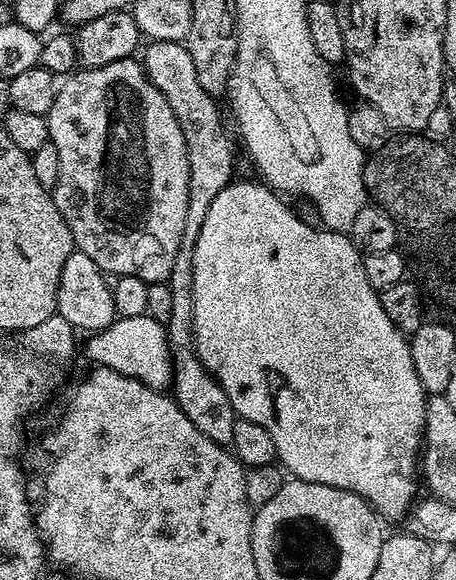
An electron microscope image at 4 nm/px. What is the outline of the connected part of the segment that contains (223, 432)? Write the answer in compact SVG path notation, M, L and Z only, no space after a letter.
M150 41L145 47L141 52L140 62L146 68L146 75L152 81L152 85L156 85L156 89L164 93L164 101L172 105L176 121L180 121L180 133L184 133L190 170L184 237L180 237L180 249L176 249L170 275L164 281L172 289L172 317L168 317L164 324L172 360L172 397L196 429L217 444L228 447L232 441L237 415L224 389L220 388L219 383L203 366L194 344L194 254L196 241L200 241L204 217L208 217L208 208L212 206L212 201L216 201L216 193L220 193L220 189L227 187L235 178L235 140L230 140L222 132L222 115L218 112L219 100L200 89L200 81L196 81L196 65L192 65L192 57L185 45L172 41Z

